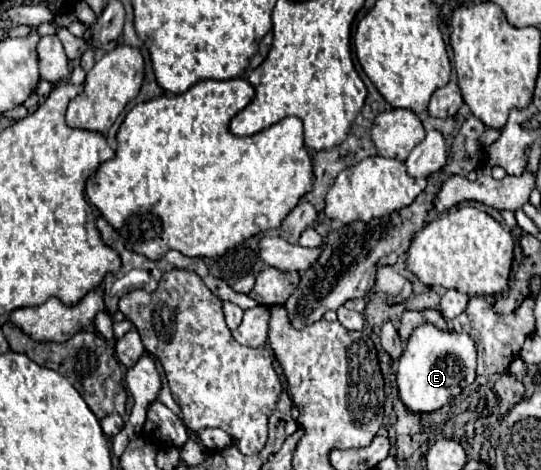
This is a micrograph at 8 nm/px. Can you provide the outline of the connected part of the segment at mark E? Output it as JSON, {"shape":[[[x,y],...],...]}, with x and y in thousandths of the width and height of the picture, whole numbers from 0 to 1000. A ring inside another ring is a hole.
{"shape":[[[795,687],[773,696],[732,781],[736,845],[758,879],[802,879],[861,828],[880,802],[880,734],[861,709],[813,704]]]}

